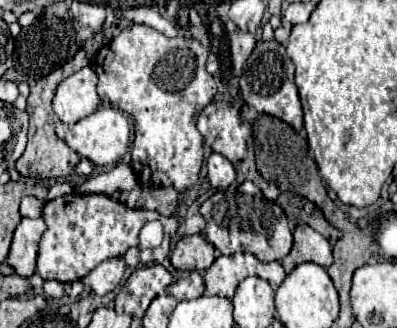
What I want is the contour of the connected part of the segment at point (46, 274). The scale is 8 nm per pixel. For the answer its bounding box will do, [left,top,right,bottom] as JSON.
[36,194,178,282]

